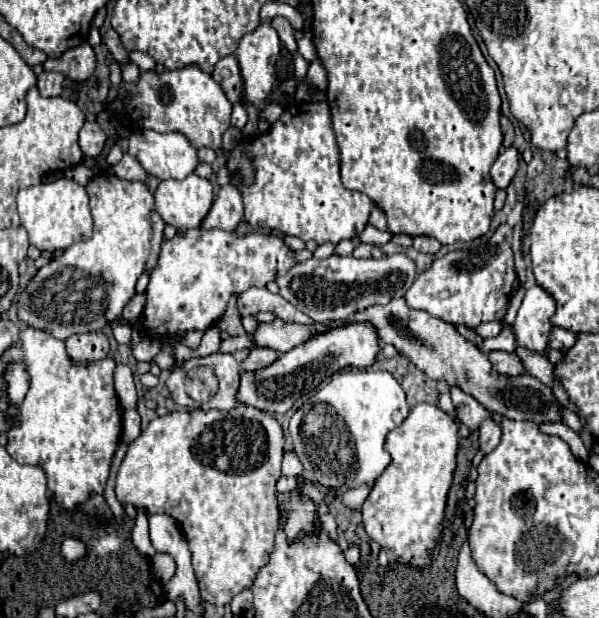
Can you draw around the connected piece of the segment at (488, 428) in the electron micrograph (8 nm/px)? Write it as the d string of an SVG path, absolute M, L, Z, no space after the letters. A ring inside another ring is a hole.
M486 420L480 424L480 430L478 430L478 442L480 442L480 450L484 454L490 454L498 442L500 442L500 434L502 430L498 428L498 424L494 420Z

